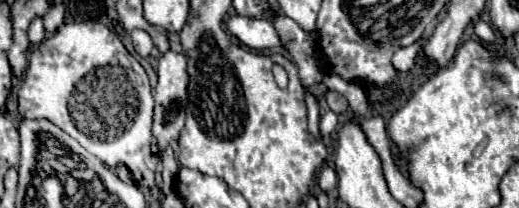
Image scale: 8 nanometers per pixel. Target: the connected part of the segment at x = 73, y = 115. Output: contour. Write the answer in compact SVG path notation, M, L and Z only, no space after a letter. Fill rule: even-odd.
M98 21L65 23L51 37L47 37L41 45L37 45L31 51L31 55L29 55L29 67L27 67L25 77L21 81L21 87L19 87L19 111L21 111L23 117L31 117L31 119L45 117L45 119L53 121L57 127L61 127L65 133L69 133L73 139L77 139L89 153L93 153L95 157L99 157L111 169L115 169L117 165L125 165L131 171L133 181L139 187L147 187L147 189L153 189L155 187L155 169L157 169L157 163L159 163L159 145L157 145L157 139L151 133L151 125L153 125L153 105L155 105L155 101L153 101L153 95L151 95L149 77L147 77L145 69L133 59L133 55L129 55L129 51L123 47L121 39L113 31L109 31L107 25L103 25L103 23L99 23Z

